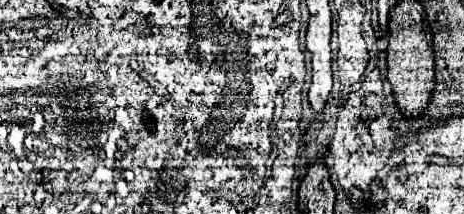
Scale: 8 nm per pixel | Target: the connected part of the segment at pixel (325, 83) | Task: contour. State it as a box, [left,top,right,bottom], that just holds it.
[309,69,333,113]

